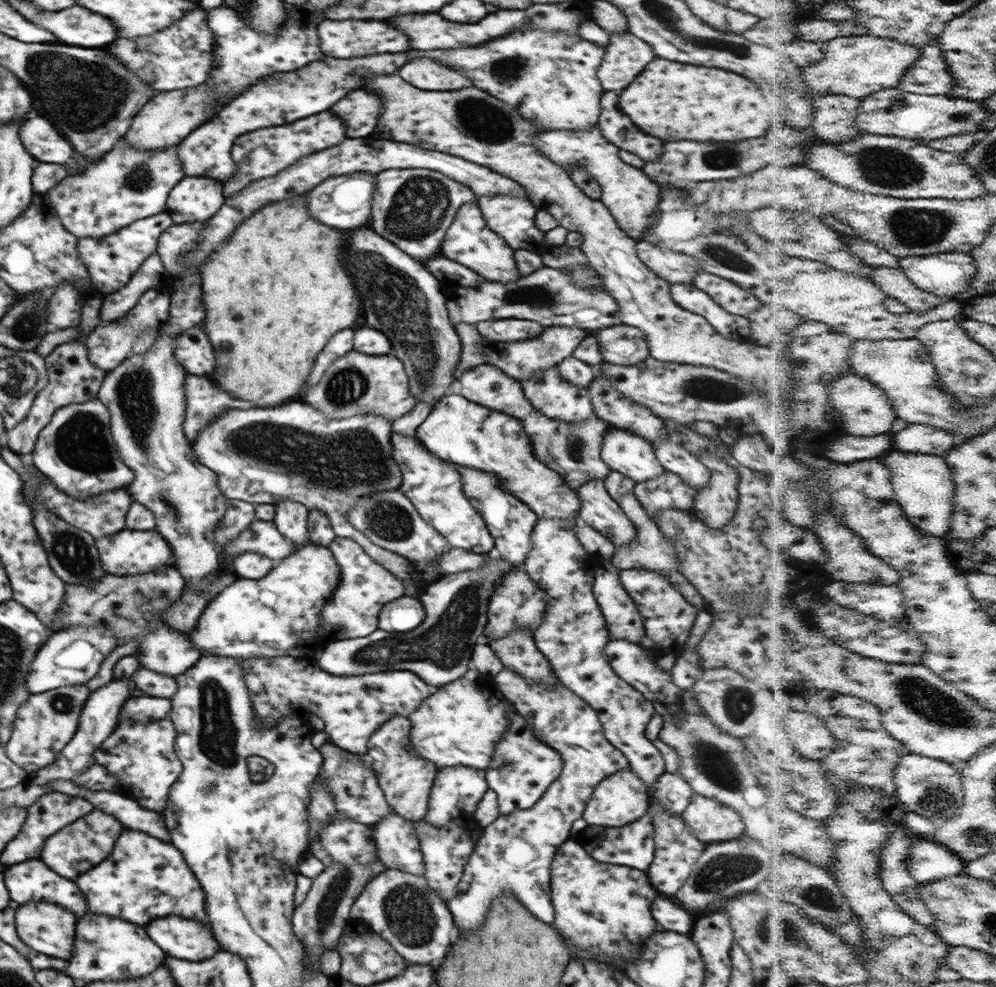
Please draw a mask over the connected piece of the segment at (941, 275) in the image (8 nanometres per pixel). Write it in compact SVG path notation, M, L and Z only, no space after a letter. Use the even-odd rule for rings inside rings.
M973 251L908 256L901 258L900 263L920 288L950 300L959 299L959 294L970 288L979 271Z

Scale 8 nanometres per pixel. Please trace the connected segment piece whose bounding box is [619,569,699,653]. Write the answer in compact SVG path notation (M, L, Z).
M624 569L619 572L620 584L630 598L636 604L643 623L645 634L658 645L662 650L673 653L674 648L680 648L689 639L692 627L694 626L698 609L686 602L684 595L676 591L668 579L655 571L646 569Z

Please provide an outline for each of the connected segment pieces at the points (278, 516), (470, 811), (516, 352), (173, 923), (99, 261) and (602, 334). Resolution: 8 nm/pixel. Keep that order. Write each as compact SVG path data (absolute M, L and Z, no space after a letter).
M279 500L275 506L273 522L276 529L286 539L292 540L296 548L309 544L307 520L310 510L306 506L293 500Z
M466 766L440 768L430 789L430 802L428 802L426 814L421 819L433 824L436 828L467 826L467 820L474 816L478 803L482 801L488 789L485 769Z
M546 328L540 336L536 336L536 340L526 340L526 342L486 342L484 338L483 350L486 356L486 362L488 365L492 365L498 368L502 368L502 372L508 376L515 378L518 382L525 379L530 375L537 375L538 371L544 371L550 366L557 365L558 362L562 362L565 358L573 356L574 350L578 344L588 336L586 330L580 330L580 328Z
M165 916L145 924L148 936L168 956L182 960L212 958L220 946L214 936L196 920L184 920L182 916Z
M163 211L148 218L135 220L124 229L102 238L78 238L79 258L87 266L90 281L97 292L109 295L126 286L140 265L157 252L160 235L174 224L170 215Z
M618 324L614 328L600 330L596 338L606 362L634 366L650 357L647 338L638 328Z

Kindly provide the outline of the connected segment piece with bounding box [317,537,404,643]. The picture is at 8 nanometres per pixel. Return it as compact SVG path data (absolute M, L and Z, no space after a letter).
M334 538L328 546L340 567L340 581L334 595L322 608L318 642L334 642L347 638L362 638L377 629L381 608L394 599L404 597L404 584L388 569L379 565L352 539Z

